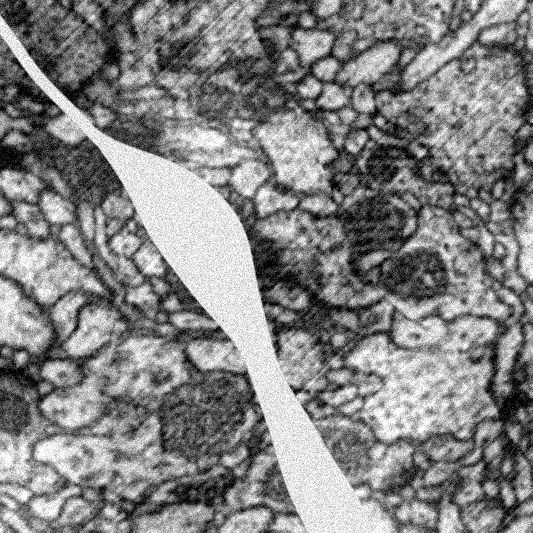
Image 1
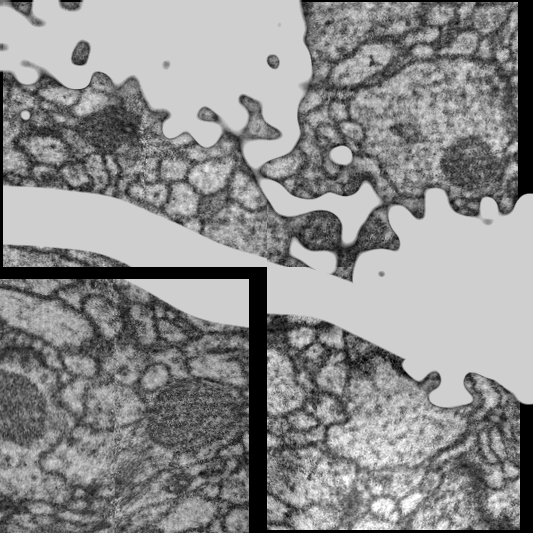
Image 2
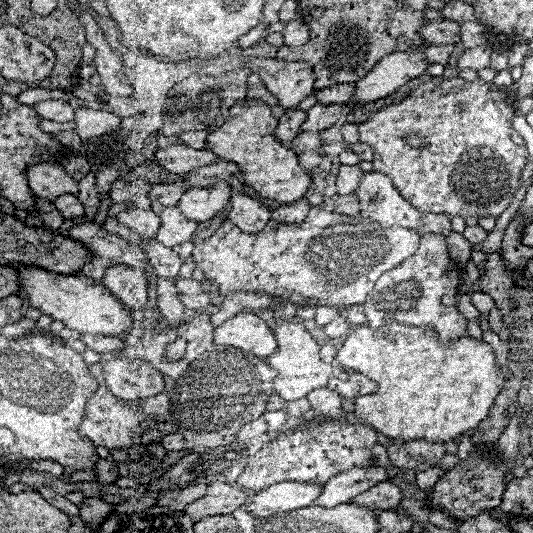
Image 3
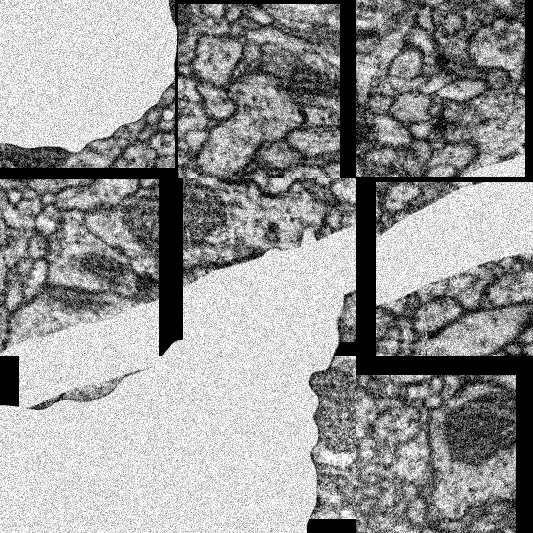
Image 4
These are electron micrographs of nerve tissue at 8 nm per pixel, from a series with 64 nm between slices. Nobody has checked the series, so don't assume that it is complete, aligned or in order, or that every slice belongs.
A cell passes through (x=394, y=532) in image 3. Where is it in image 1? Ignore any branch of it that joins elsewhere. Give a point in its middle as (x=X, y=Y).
(x=411, y=512)

